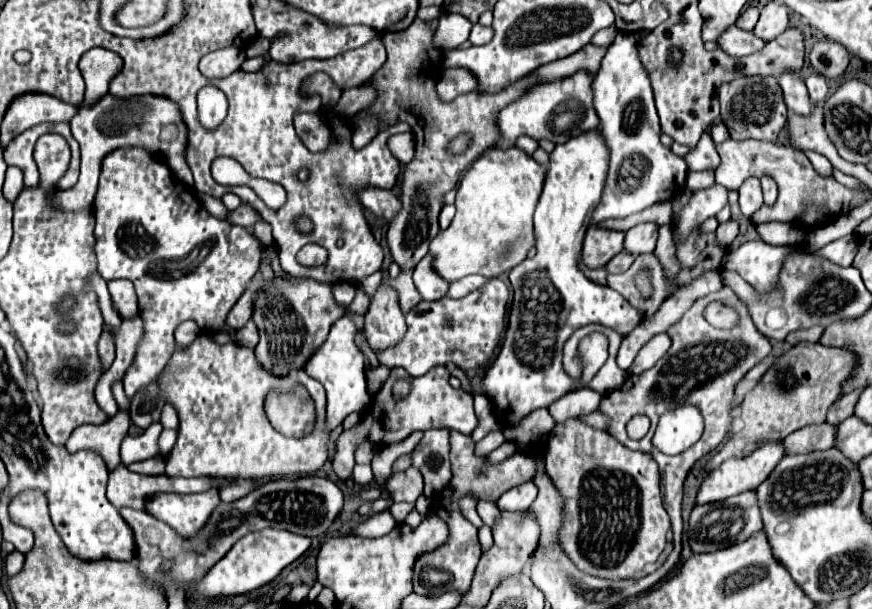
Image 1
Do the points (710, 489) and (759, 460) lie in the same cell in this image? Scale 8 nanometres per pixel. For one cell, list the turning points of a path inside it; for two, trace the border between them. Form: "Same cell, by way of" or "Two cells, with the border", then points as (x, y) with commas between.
Same cell, by way of (742, 473)

